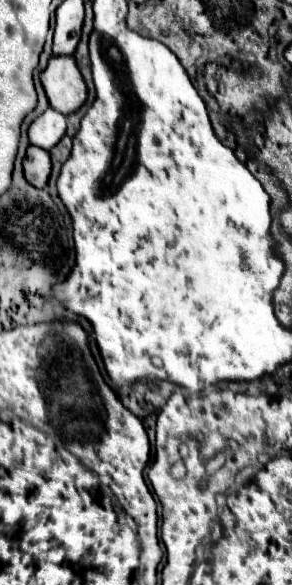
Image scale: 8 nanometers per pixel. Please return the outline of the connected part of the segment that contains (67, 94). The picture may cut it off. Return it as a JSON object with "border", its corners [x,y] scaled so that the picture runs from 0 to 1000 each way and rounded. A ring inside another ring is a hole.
{"border":[[[175,96],[161,116],[140,123],[140,140],[161,157],[175,185],[202,185],[202,191],[216,195],[257,191],[298,171],[298,144],[264,116],[257,96]]]}

